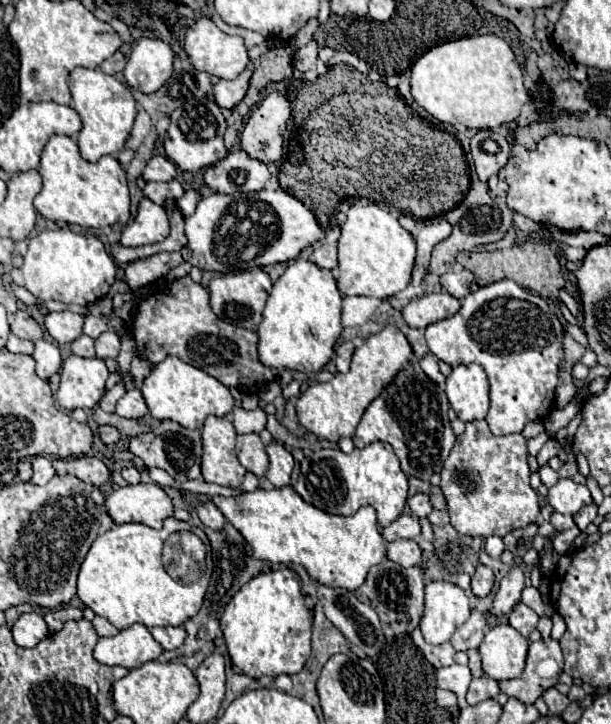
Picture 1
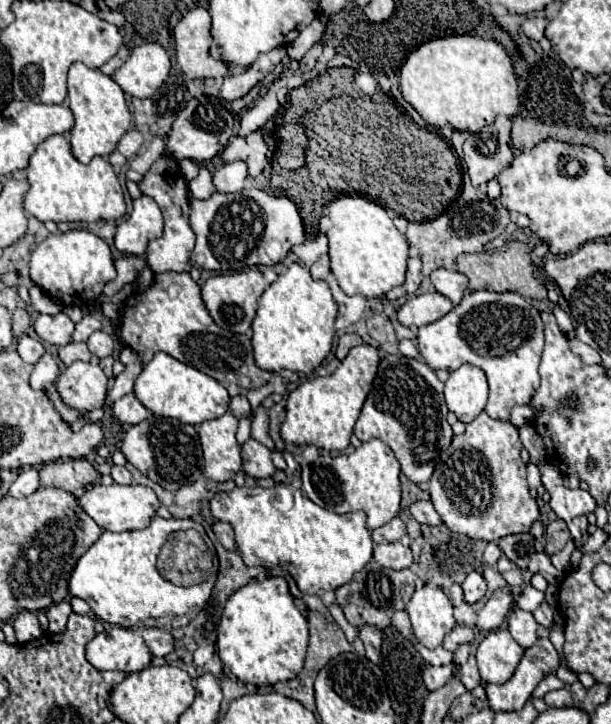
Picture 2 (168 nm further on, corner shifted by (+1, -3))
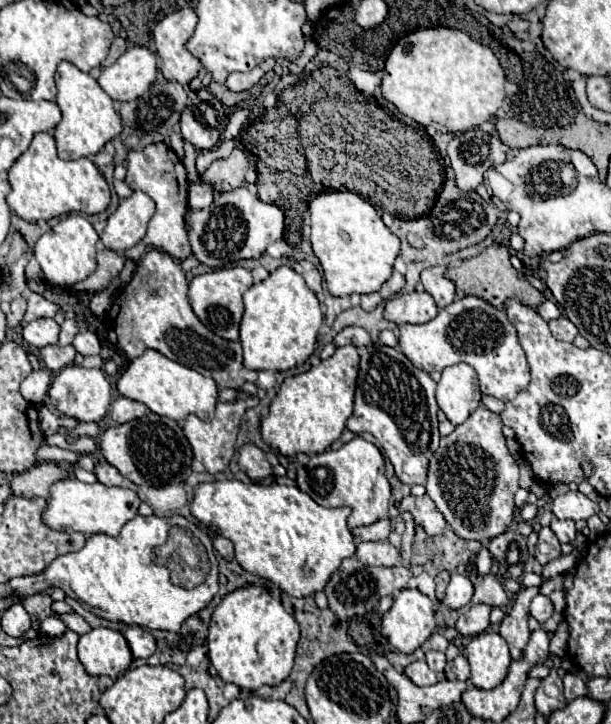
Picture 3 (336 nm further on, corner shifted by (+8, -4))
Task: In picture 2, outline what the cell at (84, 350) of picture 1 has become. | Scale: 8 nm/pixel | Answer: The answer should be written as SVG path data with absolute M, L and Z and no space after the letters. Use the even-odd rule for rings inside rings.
M68 343L64 347L60 347L58 351L58 357L62 359L64 365L70 365L74 361L90 361L92 353L88 351L88 345L86 343Z

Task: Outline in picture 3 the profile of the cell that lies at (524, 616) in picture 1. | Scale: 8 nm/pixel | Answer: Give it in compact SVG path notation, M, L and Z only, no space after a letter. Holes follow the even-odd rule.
M525 588L517 594L515 604L511 608L511 612L501 620L499 624L499 634L505 638L505 642L509 644L511 650L511 658L513 660L521 660L523 658L523 650L529 642L529 626L527 626L527 616L529 616L529 602L533 600L533 596L539 594L539 588Z

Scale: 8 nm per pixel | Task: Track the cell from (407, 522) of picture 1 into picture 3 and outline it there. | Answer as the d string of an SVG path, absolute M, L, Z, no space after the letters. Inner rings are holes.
M383 518L383 520L377 520L377 522L369 524L369 526L361 526L361 528L353 528L353 530L351 530L355 542L365 542L365 540L387 540L389 532L391 532L389 518Z

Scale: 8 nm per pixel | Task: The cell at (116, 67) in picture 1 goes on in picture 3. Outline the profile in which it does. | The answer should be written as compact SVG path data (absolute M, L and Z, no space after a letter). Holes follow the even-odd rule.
M115 38L113 40L113 44L111 44L111 50L109 50L109 56L107 56L107 60L101 64L101 68L107 68L107 66L111 66L123 52L127 50L127 46L125 46L125 40L123 38Z

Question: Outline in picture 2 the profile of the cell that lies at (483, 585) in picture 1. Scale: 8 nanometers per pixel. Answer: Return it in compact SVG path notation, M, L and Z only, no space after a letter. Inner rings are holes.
M472 571L472 573L468 573L466 581L462 583L462 589L464 589L464 599L468 603L476 603L476 601L480 601L484 597L484 593L488 589L488 583L482 577L482 573Z

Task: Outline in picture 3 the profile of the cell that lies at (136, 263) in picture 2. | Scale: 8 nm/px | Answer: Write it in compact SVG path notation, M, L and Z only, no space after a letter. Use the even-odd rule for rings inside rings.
M107 248L97 250L97 268L91 272L85 280L77 282L75 286L69 286L69 290L75 292L101 292L111 284L111 280L123 270L125 256Z

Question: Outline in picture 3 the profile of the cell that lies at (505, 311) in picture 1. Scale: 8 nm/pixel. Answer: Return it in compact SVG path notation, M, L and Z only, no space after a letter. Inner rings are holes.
M465 296L453 300L447 308L425 324L399 326L399 348L415 368L431 372L465 362L475 368L483 394L491 394L503 402L513 400L529 384L529 366L513 324L505 318L505 310L489 306L481 298Z

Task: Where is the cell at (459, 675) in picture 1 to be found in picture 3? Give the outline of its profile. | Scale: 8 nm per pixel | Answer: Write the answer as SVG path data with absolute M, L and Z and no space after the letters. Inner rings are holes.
M415 660L405 668L405 674L409 676L409 680L417 686L429 686L433 682L437 682L437 674L433 670L429 670L425 660Z

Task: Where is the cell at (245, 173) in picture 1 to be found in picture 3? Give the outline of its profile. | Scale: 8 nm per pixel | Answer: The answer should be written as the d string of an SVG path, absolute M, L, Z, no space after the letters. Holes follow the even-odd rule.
M197 182L197 184L191 184L191 186L189 186L189 206L191 206L193 210L209 208L213 196L215 196L215 194L213 194L213 190L211 190L209 184Z

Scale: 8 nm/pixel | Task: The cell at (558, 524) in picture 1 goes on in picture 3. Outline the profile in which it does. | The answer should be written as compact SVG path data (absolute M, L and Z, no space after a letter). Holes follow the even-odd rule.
M541 528L537 550L535 550L535 558L541 564L547 564L547 562L551 562L551 560L555 560L559 556L561 556L561 544L559 544L559 540L553 536L553 532L549 528Z

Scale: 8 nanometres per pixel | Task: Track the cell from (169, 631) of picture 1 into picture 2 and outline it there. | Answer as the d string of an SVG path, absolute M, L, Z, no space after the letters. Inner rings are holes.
M156 627L140 629L140 635L144 637L152 655L156 655L156 657L166 657L168 653L174 651L174 637L166 629L156 629Z

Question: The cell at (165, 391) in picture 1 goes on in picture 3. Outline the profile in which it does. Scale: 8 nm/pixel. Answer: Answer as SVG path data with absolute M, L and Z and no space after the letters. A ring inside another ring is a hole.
M145 350L139 358L131 360L117 378L117 390L125 398L143 402L151 412L177 422L185 420L189 414L197 414L201 420L211 420L217 404L217 386L211 378L165 358L157 350Z

